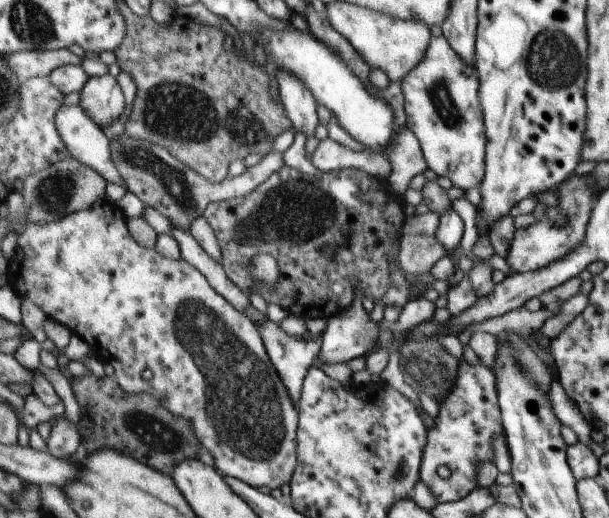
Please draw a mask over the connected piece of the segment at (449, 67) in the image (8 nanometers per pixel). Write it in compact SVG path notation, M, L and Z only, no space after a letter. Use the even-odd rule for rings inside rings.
M431 36L431 44L423 62L402 80L404 104L407 108L406 126L419 138L425 158L437 176L446 176L452 186L466 192L469 188L482 184L486 172L486 131L483 107L480 97L480 74L476 66L469 66L449 44L447 36Z

